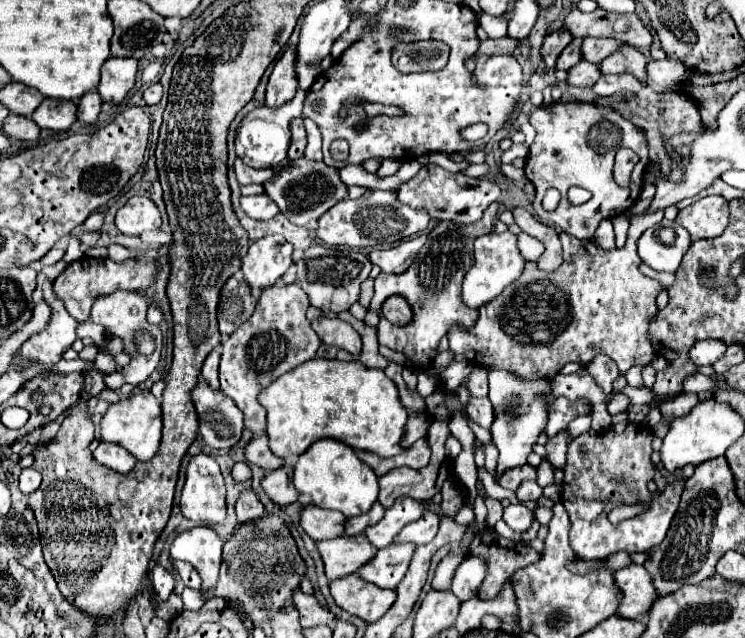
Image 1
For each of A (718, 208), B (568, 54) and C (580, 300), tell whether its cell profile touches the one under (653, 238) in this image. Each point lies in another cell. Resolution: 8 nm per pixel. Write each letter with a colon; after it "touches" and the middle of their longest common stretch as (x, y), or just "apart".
A: touches (685, 228)
B: apart
C: touches (640, 236)

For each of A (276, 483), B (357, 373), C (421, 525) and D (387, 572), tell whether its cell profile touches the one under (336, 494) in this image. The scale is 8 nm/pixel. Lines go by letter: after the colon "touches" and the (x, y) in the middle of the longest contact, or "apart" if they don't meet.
A: touches (292, 482)
B: touches (329, 438)
C: apart
D: apart

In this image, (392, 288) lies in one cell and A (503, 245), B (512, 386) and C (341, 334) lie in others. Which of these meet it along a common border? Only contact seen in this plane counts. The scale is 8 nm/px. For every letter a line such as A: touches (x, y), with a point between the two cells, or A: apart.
A: touches (469, 269)
B: apart
C: apart

